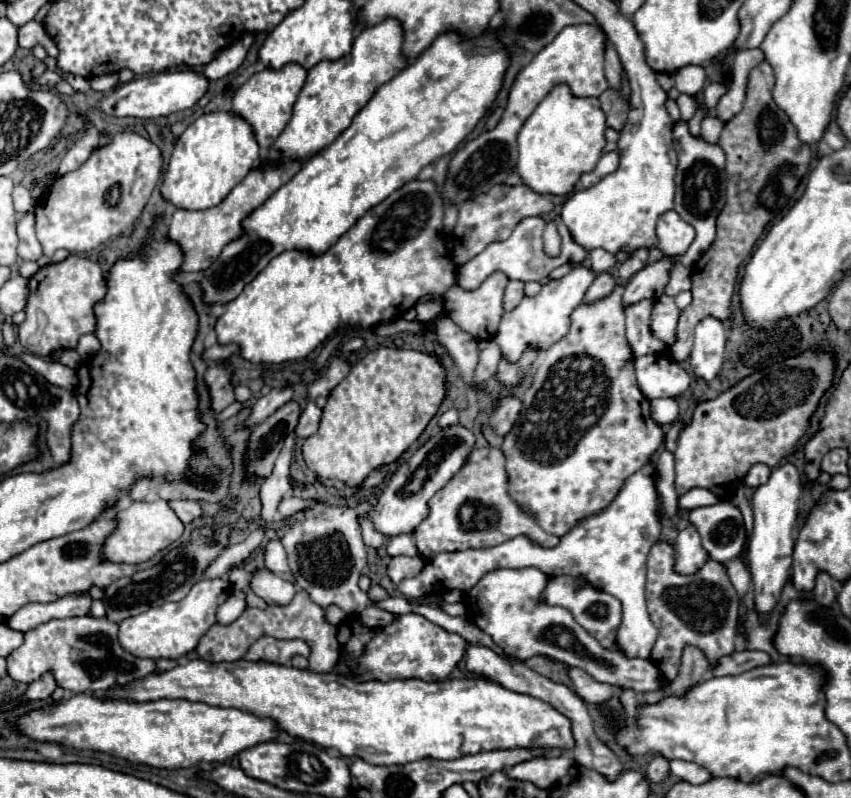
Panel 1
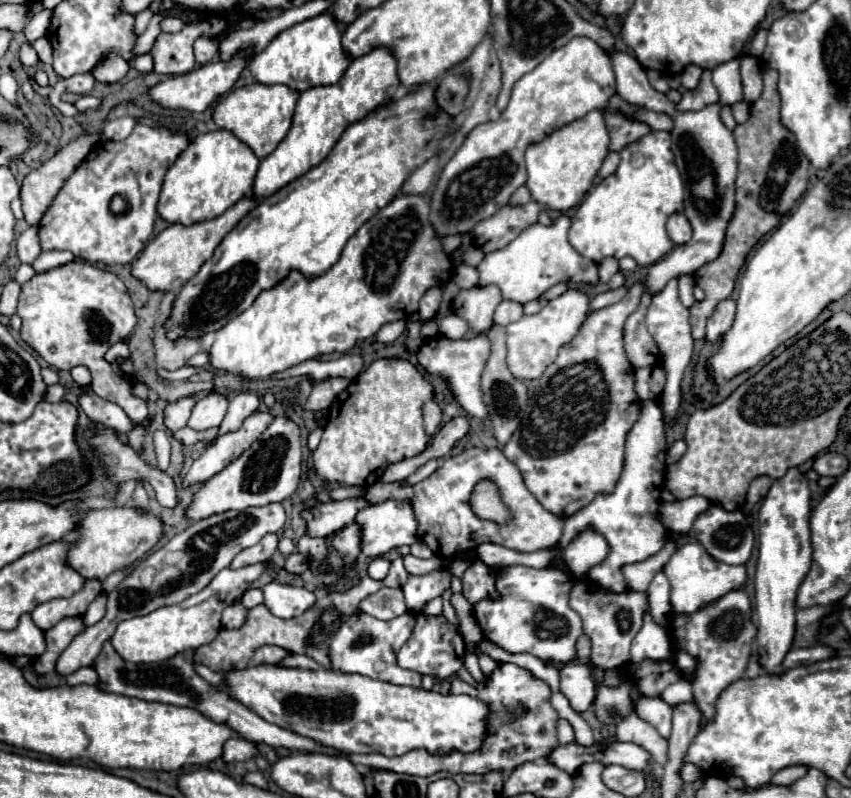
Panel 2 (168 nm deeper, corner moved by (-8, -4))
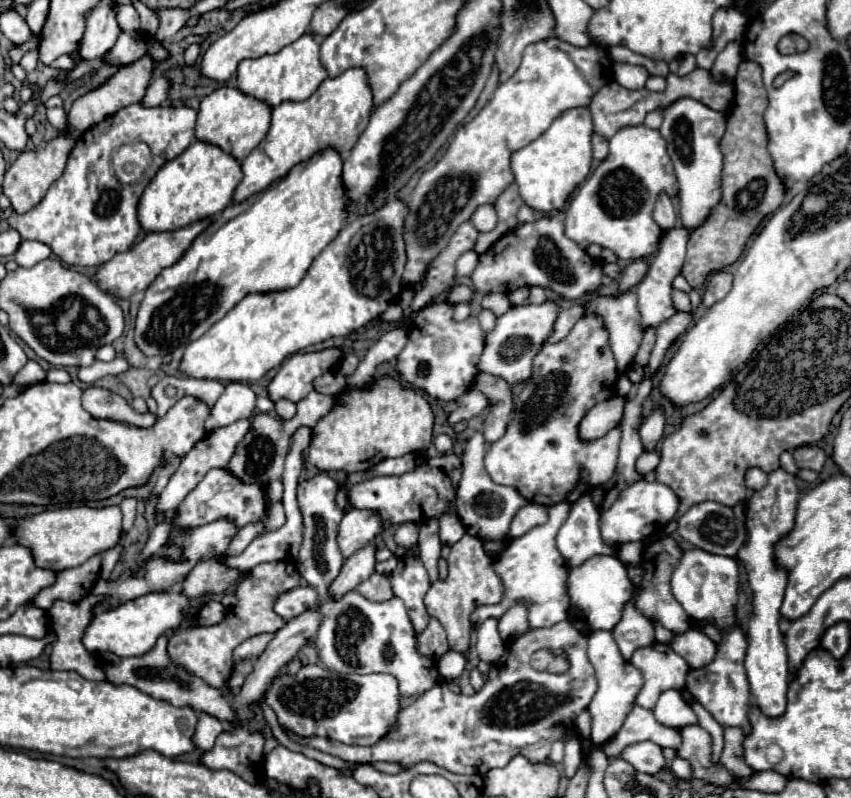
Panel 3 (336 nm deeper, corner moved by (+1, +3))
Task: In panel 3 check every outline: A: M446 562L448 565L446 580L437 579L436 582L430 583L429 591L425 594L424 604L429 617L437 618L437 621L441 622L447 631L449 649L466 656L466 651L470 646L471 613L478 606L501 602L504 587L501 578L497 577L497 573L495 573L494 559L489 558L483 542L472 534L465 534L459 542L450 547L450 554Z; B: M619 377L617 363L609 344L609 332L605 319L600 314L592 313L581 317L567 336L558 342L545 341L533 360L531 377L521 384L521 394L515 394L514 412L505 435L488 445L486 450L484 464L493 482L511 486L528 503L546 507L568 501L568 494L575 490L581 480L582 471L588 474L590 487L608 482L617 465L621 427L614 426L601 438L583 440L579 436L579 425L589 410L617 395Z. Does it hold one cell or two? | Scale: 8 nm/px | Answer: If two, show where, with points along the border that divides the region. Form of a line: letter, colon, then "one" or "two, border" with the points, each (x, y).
A: one
B: one

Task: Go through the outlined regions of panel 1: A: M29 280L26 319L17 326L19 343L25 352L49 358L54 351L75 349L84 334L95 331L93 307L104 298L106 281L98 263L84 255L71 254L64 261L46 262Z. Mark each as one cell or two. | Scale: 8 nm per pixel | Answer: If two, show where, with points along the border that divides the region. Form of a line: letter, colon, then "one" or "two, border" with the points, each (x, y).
A: one

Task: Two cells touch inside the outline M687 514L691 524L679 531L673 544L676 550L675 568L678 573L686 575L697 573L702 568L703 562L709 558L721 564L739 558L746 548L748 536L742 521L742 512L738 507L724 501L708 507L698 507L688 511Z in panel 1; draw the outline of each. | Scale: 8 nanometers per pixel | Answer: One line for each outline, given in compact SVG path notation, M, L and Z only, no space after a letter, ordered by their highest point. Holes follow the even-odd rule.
M724 501L688 511L689 521L700 534L702 547L710 559L726 564L739 558L746 548L748 536L742 512Z
M694 524L682 529L673 544L676 550L675 568L680 574L694 574L702 568L703 562L709 559L708 552L704 550L700 534Z

